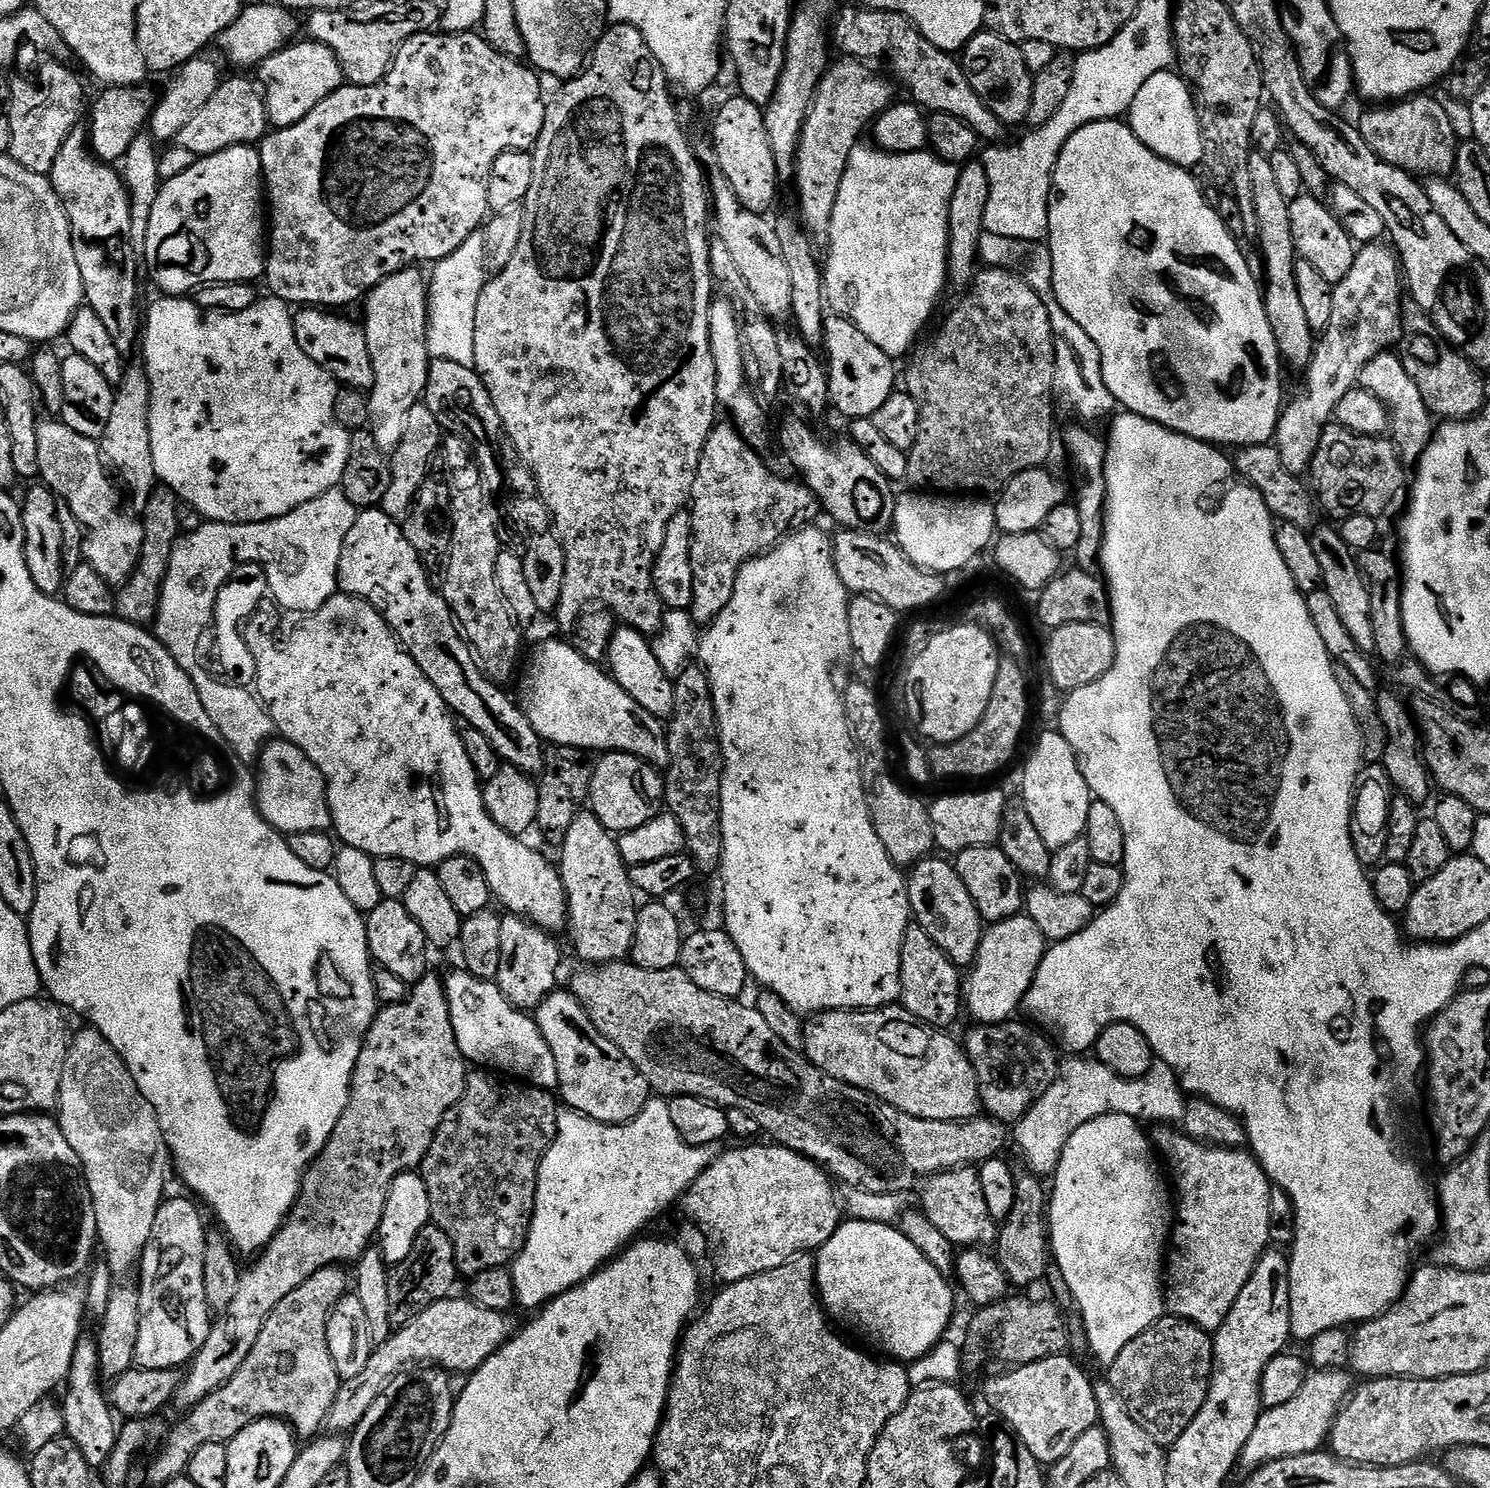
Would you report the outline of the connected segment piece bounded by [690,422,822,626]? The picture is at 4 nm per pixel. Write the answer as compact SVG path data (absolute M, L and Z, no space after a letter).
M730 422L717 423L706 438L702 458L698 462L698 474L694 478L690 511L692 514L692 545L690 566L694 570L694 602L690 609L697 625L707 626L730 602L734 594L734 582L748 560L776 547L785 534L791 534L805 526L817 523L816 515L822 509L815 493L799 479L787 480L768 469L765 457L753 450L738 434Z

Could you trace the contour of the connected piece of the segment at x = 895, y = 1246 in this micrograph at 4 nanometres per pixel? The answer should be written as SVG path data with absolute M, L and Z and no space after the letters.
M845 1219L841 1223L840 1229L827 1240L823 1246L815 1253L816 1257L816 1291L820 1298L820 1303L824 1305L829 1317L837 1325L849 1324L850 1327L856 1328L856 1332L860 1336L873 1336L886 1351L887 1355L896 1362L911 1362L925 1356L934 1345L945 1339L948 1323L952 1320L952 1288L949 1277L943 1276L934 1266L930 1266L930 1262L926 1262L926 1257L910 1242L910 1238L902 1235L899 1227L893 1226L891 1223L876 1223L874 1221L862 1221L856 1219Z

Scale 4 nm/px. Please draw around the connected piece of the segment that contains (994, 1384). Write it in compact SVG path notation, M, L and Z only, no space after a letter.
M1061 1354L1021 1364L1004 1370L1001 1376L990 1377L984 1384L984 1396L992 1407L989 1409L1018 1430L1018 1438L1026 1442L1026 1450L1044 1466L1066 1458L1070 1446L1078 1442L1081 1434L1100 1422L1096 1384L1084 1373L1083 1366L1075 1364L1070 1357Z

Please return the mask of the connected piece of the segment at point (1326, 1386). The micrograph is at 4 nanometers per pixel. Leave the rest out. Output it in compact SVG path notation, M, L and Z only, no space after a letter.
M1344 1370L1309 1371L1306 1382L1302 1382L1302 1390L1298 1390L1290 1402L1261 1411L1258 1426L1254 1426L1254 1434L1250 1434L1250 1442L1246 1442L1240 1455L1240 1464L1251 1470L1278 1458L1321 1451L1329 1439L1336 1415L1353 1391L1354 1383L1351 1379L1353 1377Z

